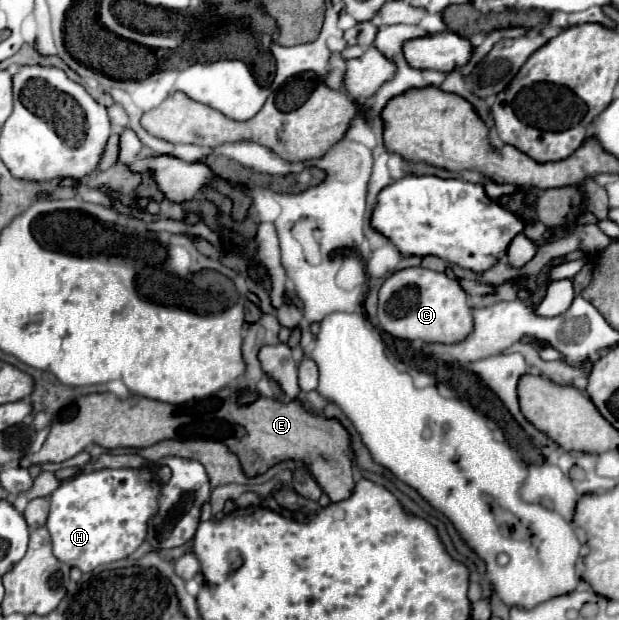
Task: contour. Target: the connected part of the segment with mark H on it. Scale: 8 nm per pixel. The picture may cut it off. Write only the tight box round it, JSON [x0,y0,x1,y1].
[45,468,161,572]

